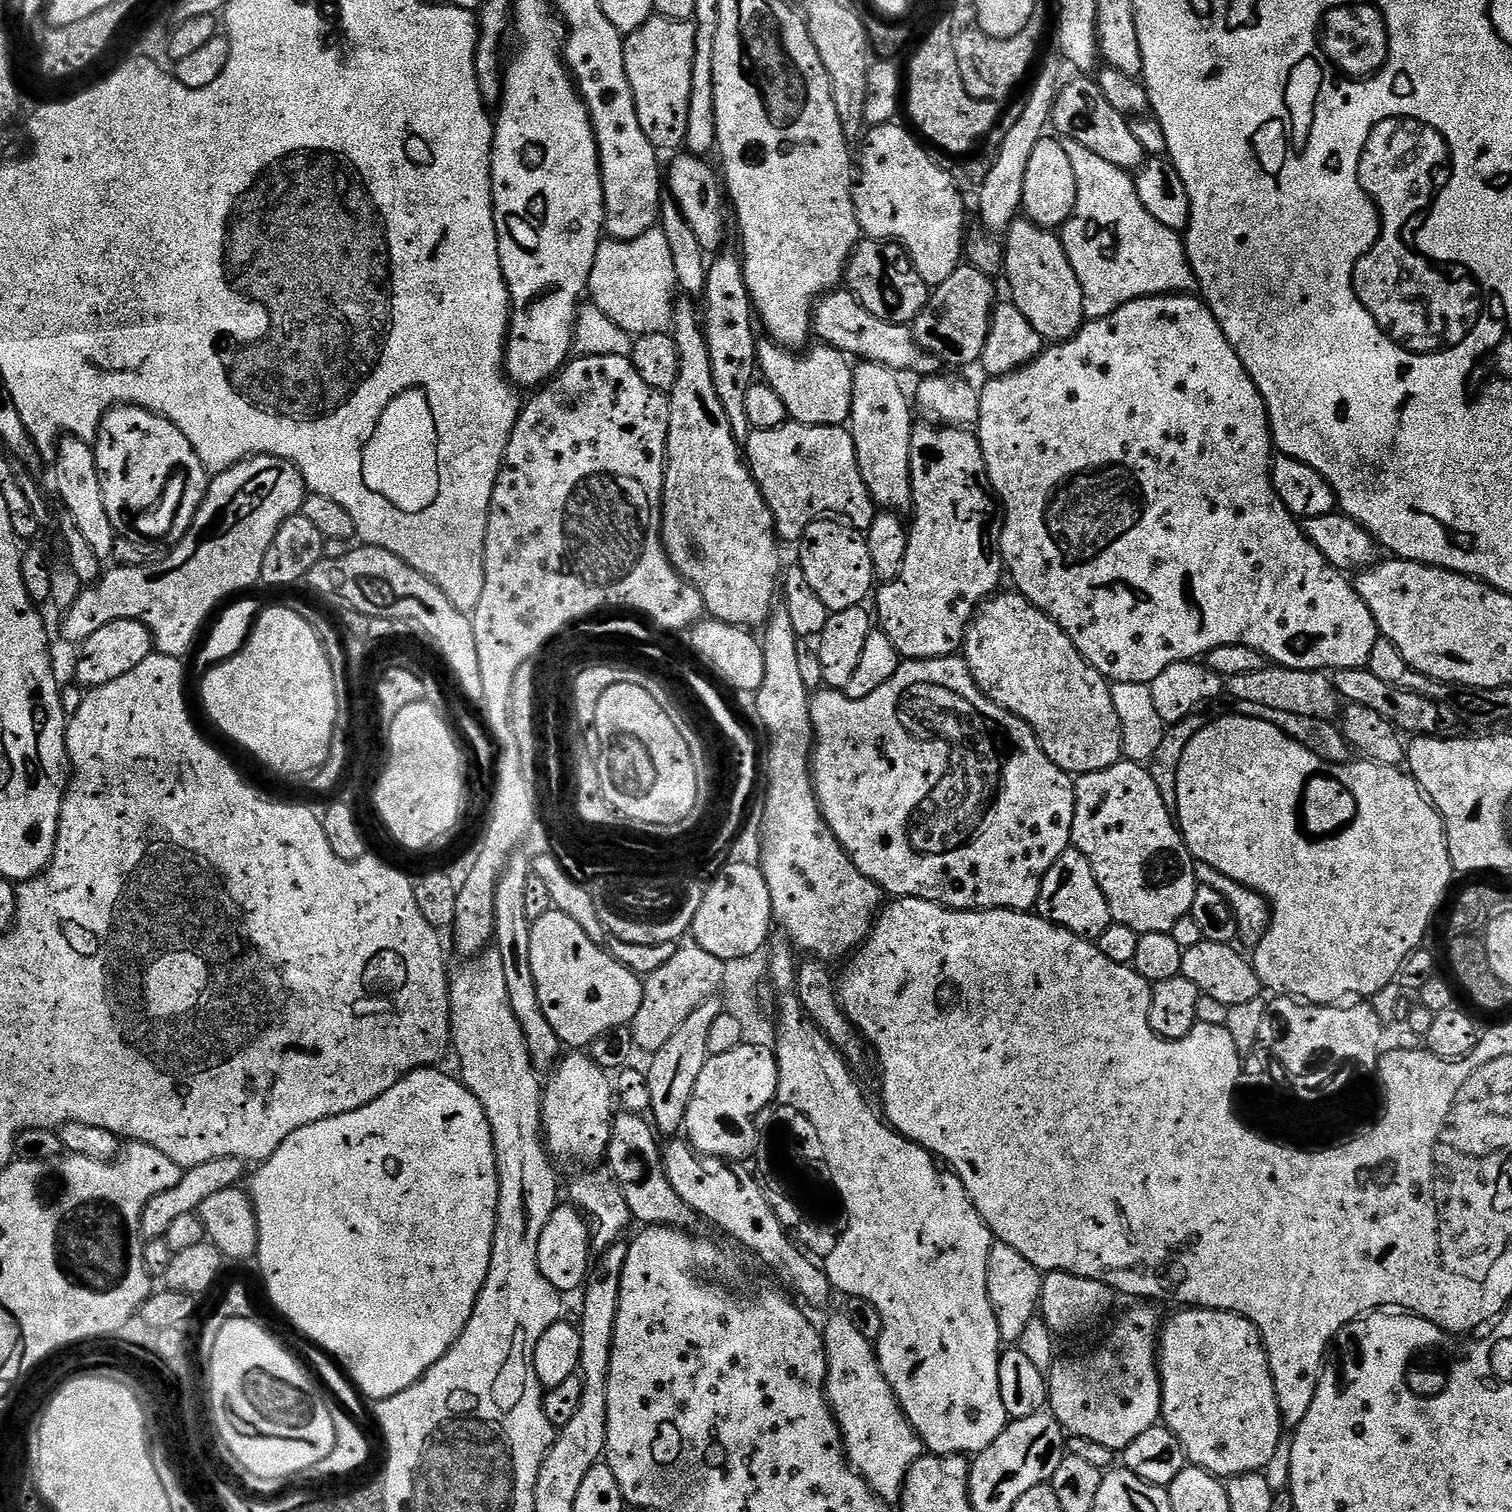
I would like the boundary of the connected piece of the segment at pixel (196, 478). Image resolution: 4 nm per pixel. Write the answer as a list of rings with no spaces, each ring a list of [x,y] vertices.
[[[126,404],[105,414],[94,447],[102,498],[113,530],[145,542],[160,542],[156,540],[163,536],[179,542],[188,533],[210,483],[186,434],[159,412]]]

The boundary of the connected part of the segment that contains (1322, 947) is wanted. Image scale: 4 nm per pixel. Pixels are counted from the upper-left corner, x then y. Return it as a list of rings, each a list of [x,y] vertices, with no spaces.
[[[1241,714],[1212,720],[1205,728],[1204,725],[1197,727],[1194,735],[1188,739],[1187,746],[1182,750],[1182,762],[1178,766],[1174,819],[1193,861],[1214,866],[1218,874],[1226,874],[1226,878],[1252,888],[1268,899],[1272,905],[1272,924],[1262,942],[1251,953],[1252,969],[1267,991],[1269,988],[1277,997],[1291,996],[1309,1004],[1336,1006],[1349,998],[1371,998],[1378,990],[1393,983],[1399,977],[1404,959],[1425,943],[1424,935],[1452,884],[1452,876],[1454,877],[1448,839],[1444,833],[1444,820],[1411,774],[1399,767],[1375,764],[1373,760],[1363,758],[1344,764],[1332,764],[1306,746],[1300,745],[1296,739],[1287,736],[1278,726]]]

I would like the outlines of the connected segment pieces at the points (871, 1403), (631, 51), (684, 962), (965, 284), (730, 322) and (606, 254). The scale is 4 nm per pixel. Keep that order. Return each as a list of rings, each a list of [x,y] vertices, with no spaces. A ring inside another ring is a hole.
[[[851,1316],[830,1317],[828,1325],[823,1325],[822,1335],[828,1359],[828,1384],[840,1384],[833,1392],[831,1389],[830,1400],[835,1405],[834,1415],[842,1429],[848,1463],[880,1499],[899,1501],[910,1466],[922,1455],[920,1436],[904,1417],[892,1387],[882,1374],[873,1341],[867,1340],[862,1330],[854,1326]]]
[[[653,15],[641,28],[624,36],[626,78],[630,78],[634,90],[642,130],[658,150],[679,149],[686,138],[695,53],[696,25],[686,20]]]
[[[694,942],[677,947],[674,958],[666,962],[658,970],[654,970],[651,976],[643,981],[644,997],[640,1003],[640,1009],[630,1027],[638,1037],[639,1047],[655,1050],[670,1042],[670,1038],[690,1018],[690,1014],[702,1002],[713,995],[712,992],[719,989],[723,982],[725,961],[714,958],[714,954],[706,954]]]
[[[960,266],[950,278],[934,288],[928,304],[916,316],[911,325],[916,343],[938,357],[945,365],[973,364],[980,359],[986,346],[992,314],[998,297],[992,289],[993,277],[971,266]]]
[[[721,253],[707,267],[706,298],[706,354],[711,358],[715,392],[734,424],[746,422],[746,392],[754,383],[758,361],[758,340],[754,338],[754,309],[745,284],[743,263],[732,254]]]
[[[660,226],[633,240],[601,239],[590,270],[587,295],[592,296],[591,303],[619,328],[636,338],[668,332],[673,327],[677,292],[673,255]]]

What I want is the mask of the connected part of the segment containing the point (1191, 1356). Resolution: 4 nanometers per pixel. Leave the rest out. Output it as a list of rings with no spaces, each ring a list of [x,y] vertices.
[[[1185,1307],[1172,1321],[1163,1325],[1158,1341],[1158,1367],[1160,1369],[1160,1415],[1163,1427],[1172,1431],[1182,1442],[1184,1454],[1189,1465],[1205,1468],[1211,1476],[1217,1478],[1231,1478],[1241,1476],[1247,1472],[1264,1472],[1278,1446],[1282,1443],[1282,1421],[1280,1407],[1276,1397],[1274,1378],[1270,1370],[1268,1355],[1264,1349],[1264,1340],[1260,1337],[1259,1330],[1248,1319],[1236,1312],[1220,1312],[1216,1308]]]

